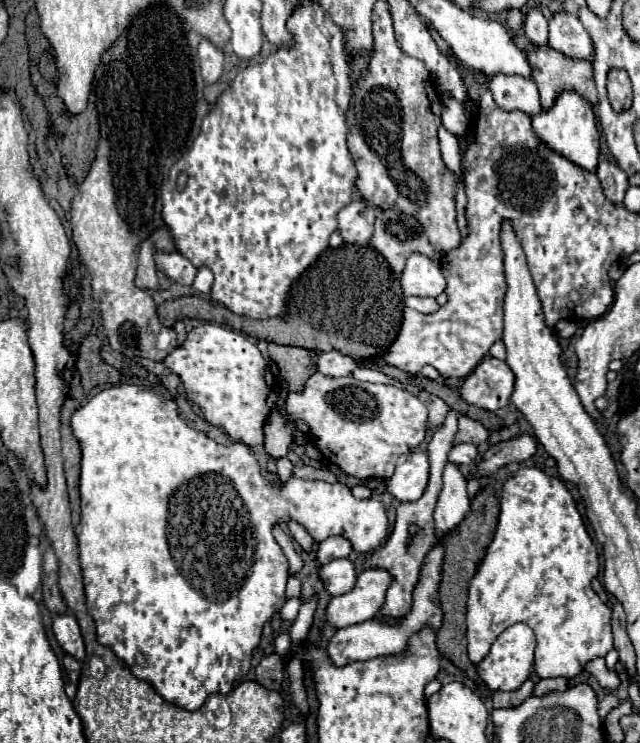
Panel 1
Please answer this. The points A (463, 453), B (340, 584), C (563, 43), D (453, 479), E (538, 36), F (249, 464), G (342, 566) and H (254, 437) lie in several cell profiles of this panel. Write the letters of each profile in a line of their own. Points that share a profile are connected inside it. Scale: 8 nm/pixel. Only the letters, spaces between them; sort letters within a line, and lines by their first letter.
A
B G
C
D
E
F
H

